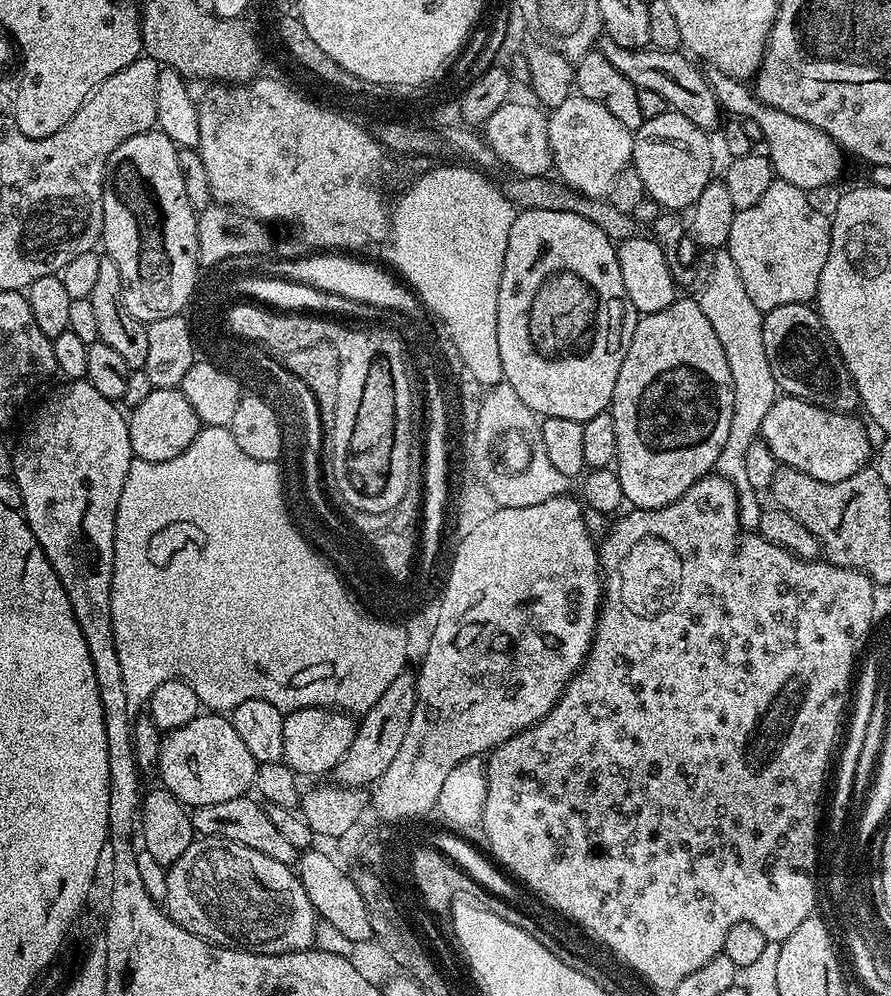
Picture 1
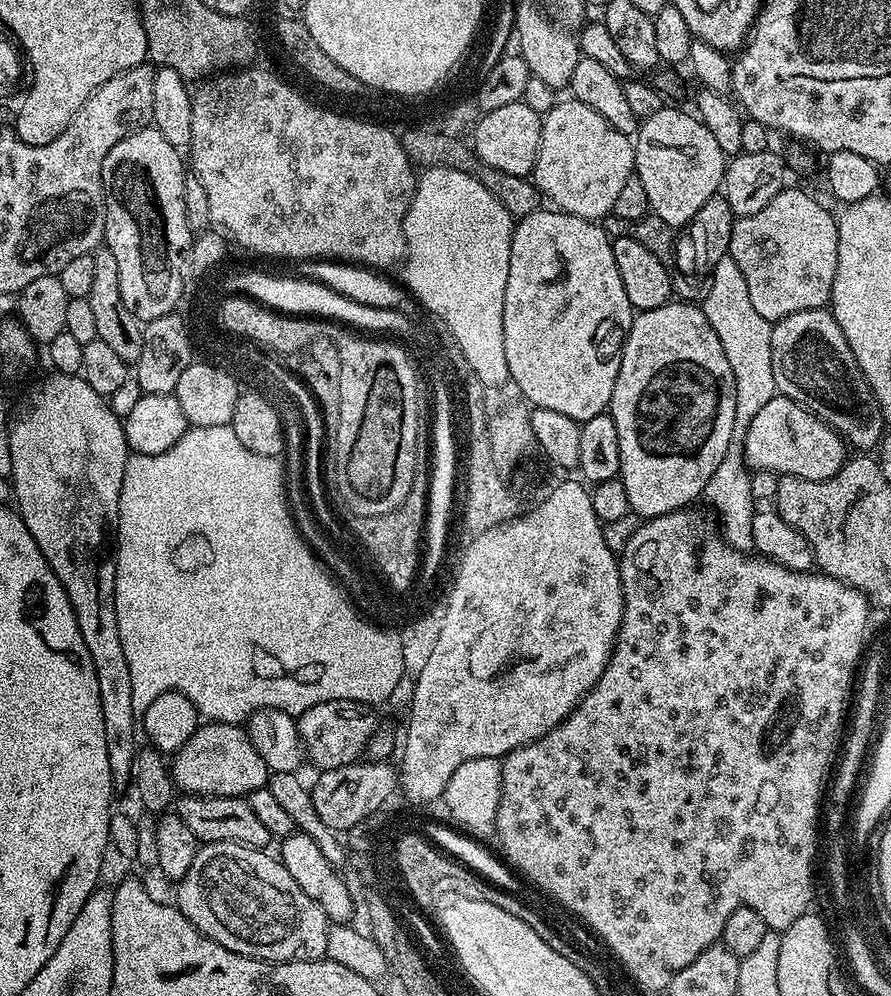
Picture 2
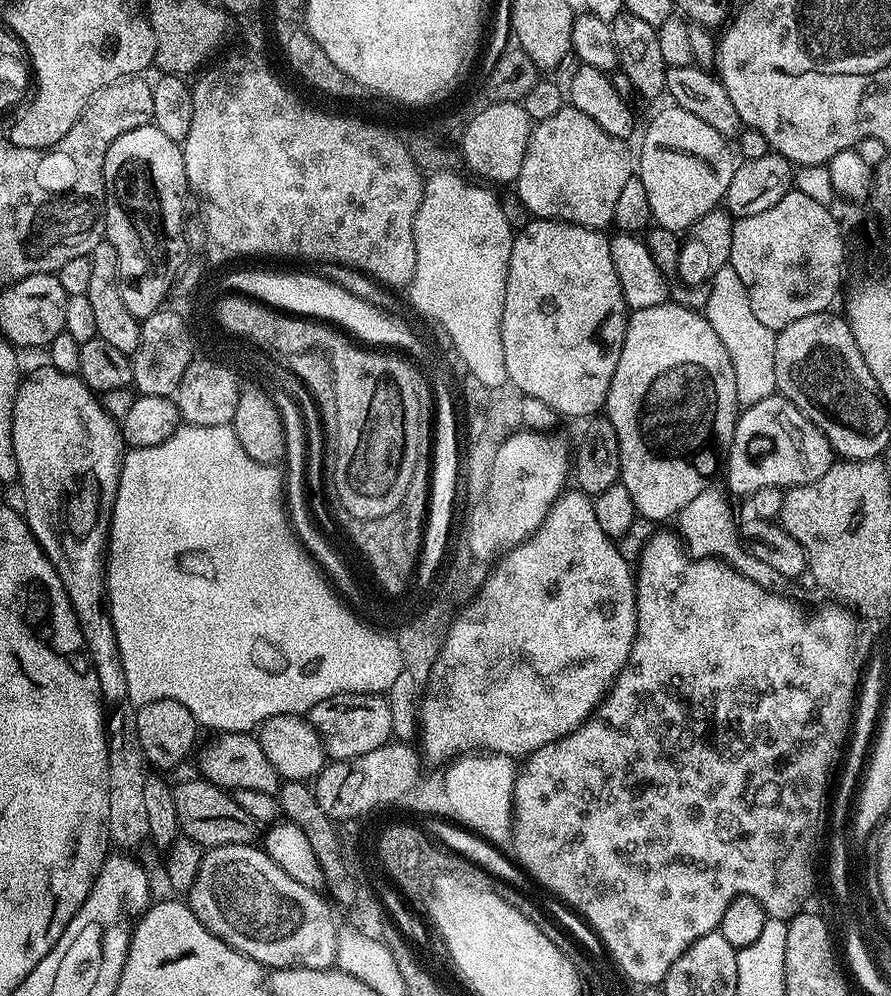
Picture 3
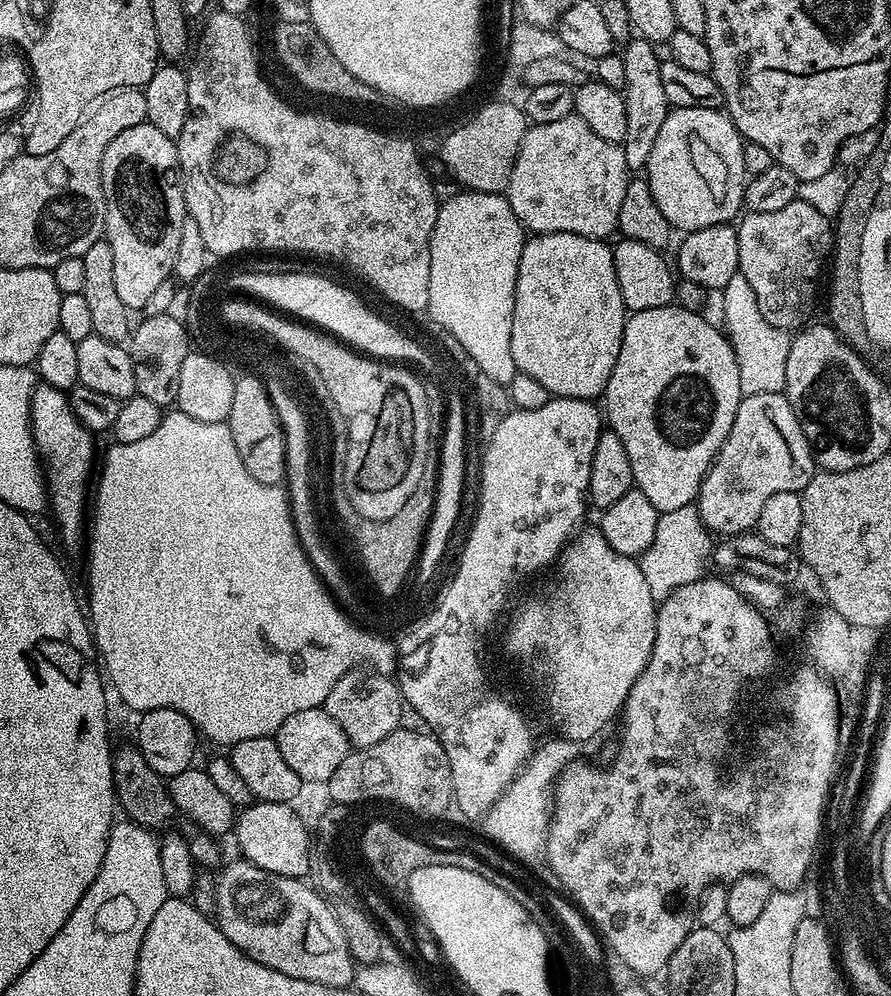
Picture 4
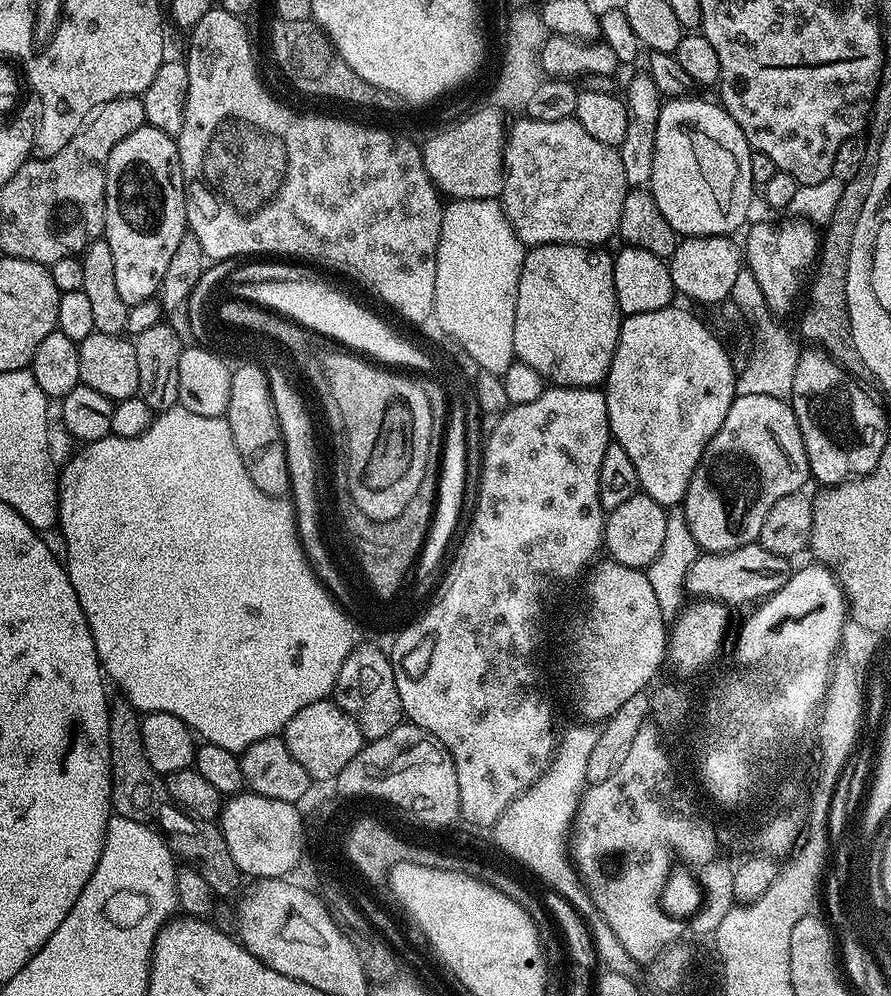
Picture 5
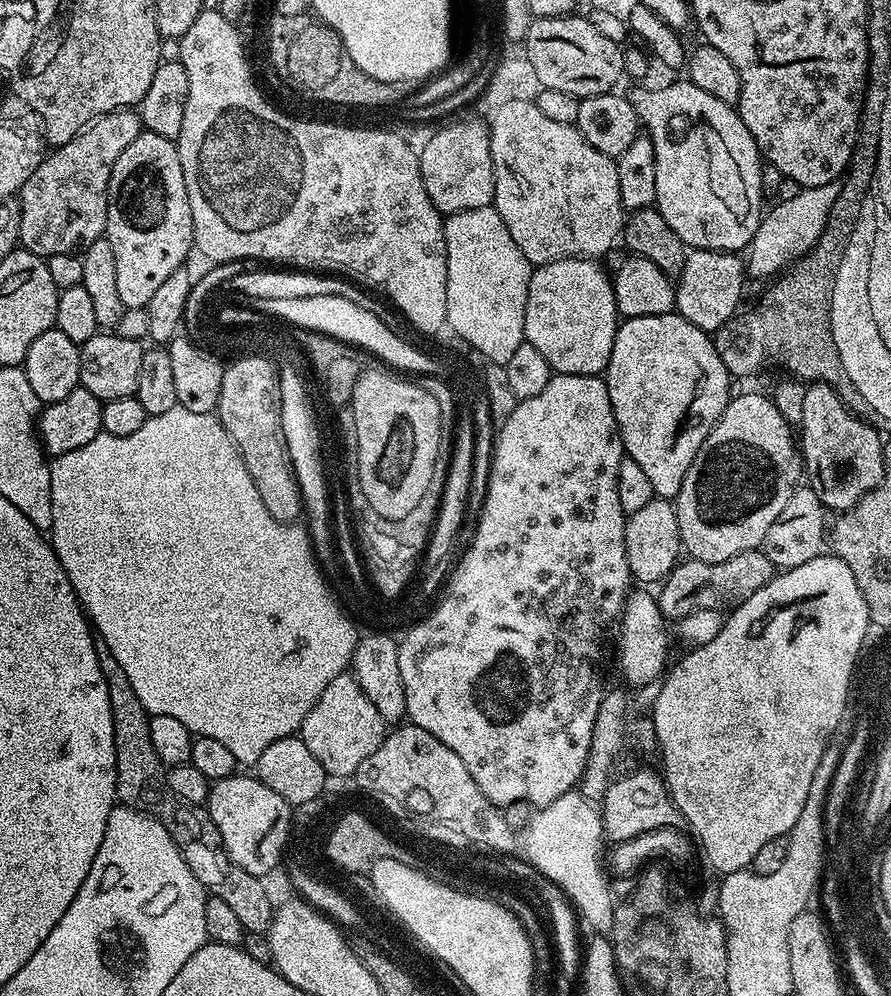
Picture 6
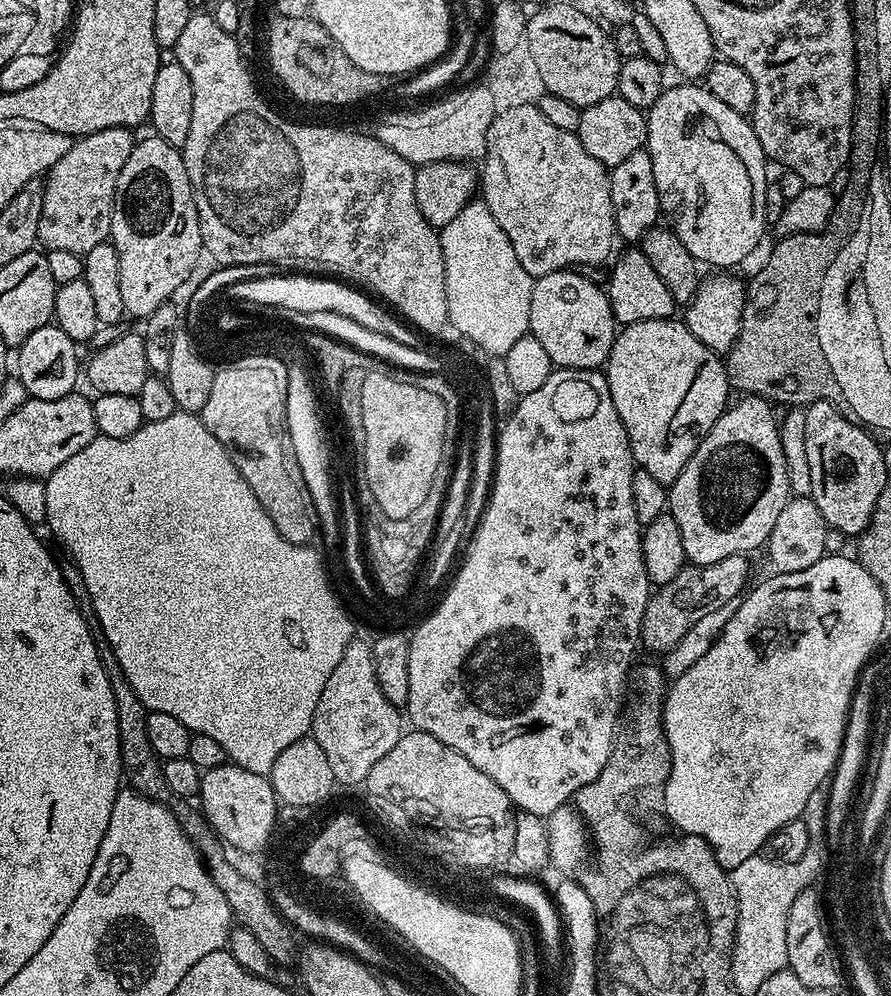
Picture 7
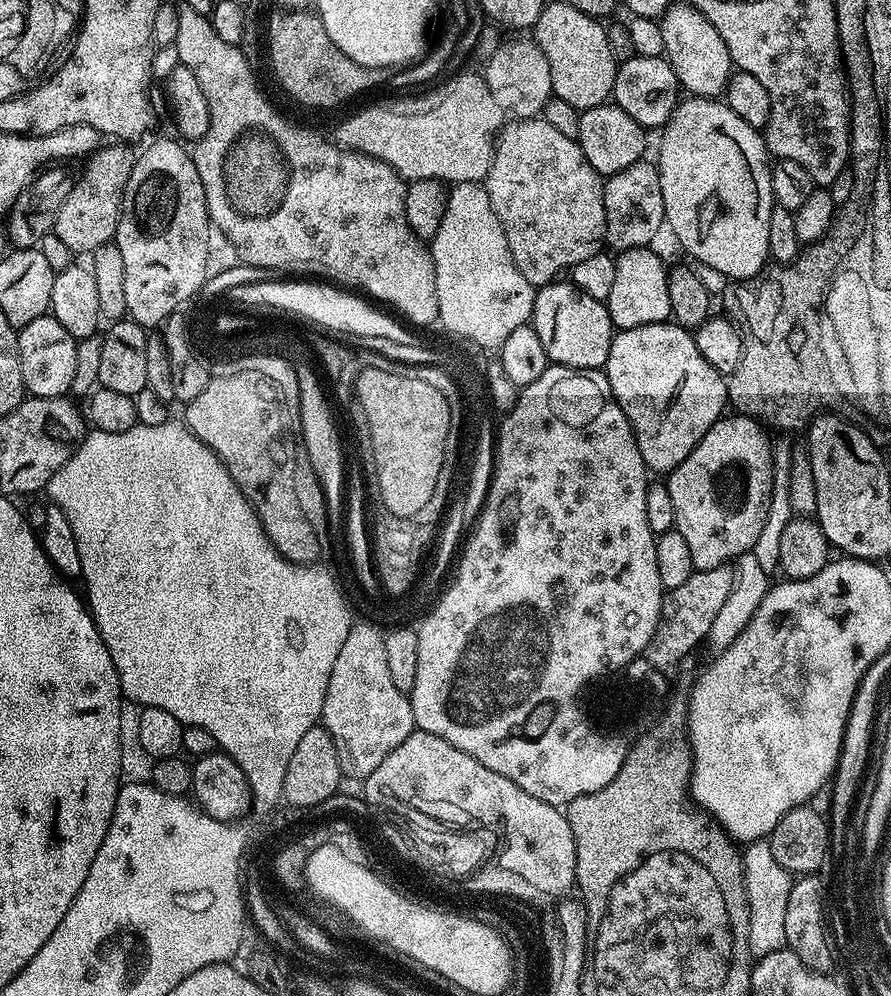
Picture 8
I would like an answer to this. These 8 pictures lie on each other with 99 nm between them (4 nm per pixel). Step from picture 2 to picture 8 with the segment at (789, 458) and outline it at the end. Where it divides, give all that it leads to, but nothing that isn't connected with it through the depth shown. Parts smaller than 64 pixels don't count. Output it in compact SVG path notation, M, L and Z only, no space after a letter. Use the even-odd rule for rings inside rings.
M743 414L725 415L723 418L717 420L714 426L710 426L710 430L706 430L702 442L698 442L698 446L694 446L692 453L675 470L667 473L666 483L670 490L670 499L674 501L674 518L676 519L674 528L675 531L682 534L682 538L686 538L686 546L690 546L692 566L697 572L714 570L718 566L735 561L744 552L751 552L755 549L758 536L762 534L764 524L767 522L768 508L771 506L772 494L773 445L771 443L768 444L768 436L764 431L766 431L765 425L757 420L755 416L746 416Z

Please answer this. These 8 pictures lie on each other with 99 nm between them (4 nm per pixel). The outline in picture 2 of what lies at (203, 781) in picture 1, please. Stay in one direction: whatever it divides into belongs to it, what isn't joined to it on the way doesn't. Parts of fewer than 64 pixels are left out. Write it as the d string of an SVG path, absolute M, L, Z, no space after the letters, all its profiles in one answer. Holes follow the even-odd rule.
M204 722L199 725L191 738L174 753L170 760L172 783L181 793L193 796L238 796L248 797L254 790L265 787L270 769L262 762L262 754L254 750L247 731L238 724Z

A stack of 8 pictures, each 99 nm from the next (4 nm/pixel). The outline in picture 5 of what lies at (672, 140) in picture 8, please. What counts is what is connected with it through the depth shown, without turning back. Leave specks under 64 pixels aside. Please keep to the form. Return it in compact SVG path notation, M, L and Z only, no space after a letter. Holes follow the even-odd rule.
M668 98L660 105L650 191L654 202L658 202L658 210L662 210L662 218L666 218L681 237L732 236L749 223L748 211L752 208L754 193L750 174L753 150L738 122L734 122L723 106L716 102L711 104L708 100L692 99Z

